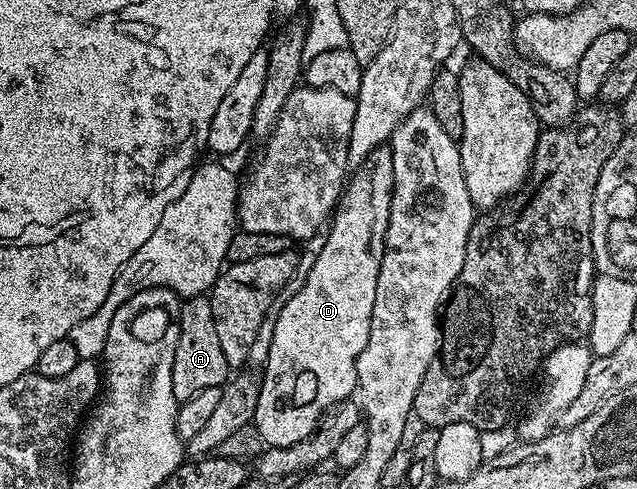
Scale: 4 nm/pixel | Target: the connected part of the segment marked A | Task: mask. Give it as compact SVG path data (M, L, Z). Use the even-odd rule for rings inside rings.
M208 297L184 299L181 303L179 340L175 344L175 364L171 372L171 388L178 403L203 392L203 388L224 387L230 377L228 374L231 374L231 368L227 364L227 356L223 356L219 336L215 333L215 315L211 312Z

